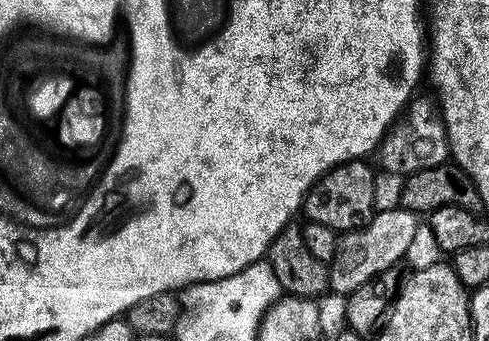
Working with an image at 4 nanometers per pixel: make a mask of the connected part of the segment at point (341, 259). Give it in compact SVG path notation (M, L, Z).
M396 206L392 210L375 212L370 223L360 227L357 231L343 232L338 239L339 247L336 256L329 266L329 288L333 292L336 291L342 294L342 297L346 297L370 280L375 279L382 272L395 268L398 265L396 263L398 261L400 263L405 258L419 222L415 212Z

